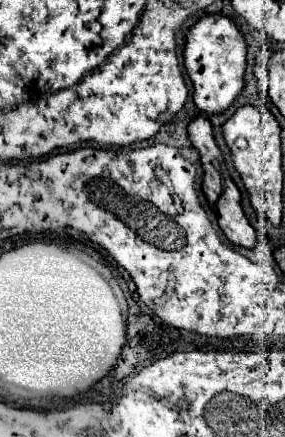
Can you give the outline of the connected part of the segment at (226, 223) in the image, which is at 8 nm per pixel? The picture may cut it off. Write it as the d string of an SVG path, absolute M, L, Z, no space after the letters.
M196 118L188 124L188 138L192 140L192 144L198 148L200 152L200 162L202 162L202 168L204 168L204 184L202 184L202 190L208 198L208 202L214 202L216 210L218 210L218 226L222 228L222 232L226 234L226 238L236 244L236 246L242 246L242 248L256 248L258 244L258 236L256 236L256 230L248 224L248 218L244 216L242 212L242 206L240 206L240 190L236 188L236 184L232 182L228 170L226 170L226 164L224 164L224 156L222 156L222 150L218 148L216 140L214 140L214 132L212 132L212 124L208 118Z

